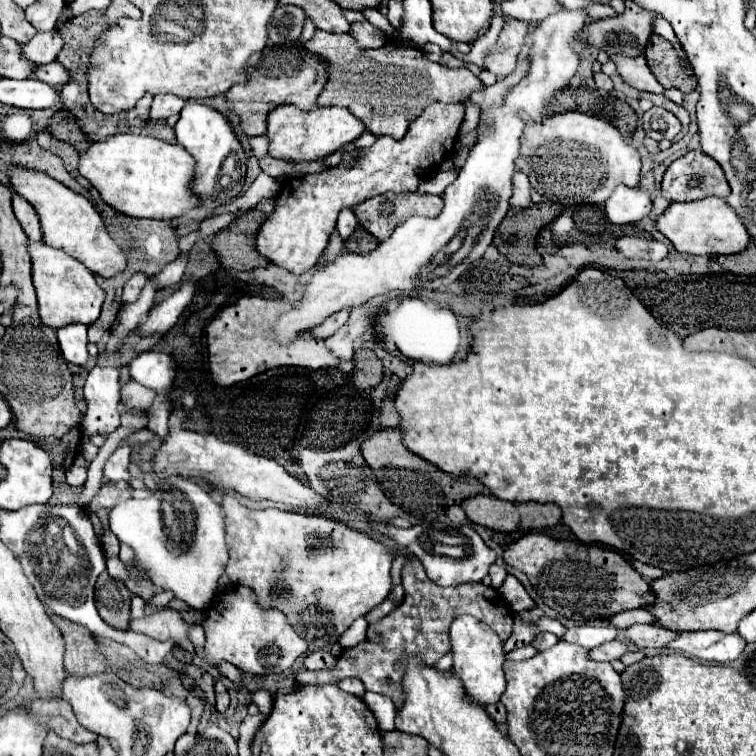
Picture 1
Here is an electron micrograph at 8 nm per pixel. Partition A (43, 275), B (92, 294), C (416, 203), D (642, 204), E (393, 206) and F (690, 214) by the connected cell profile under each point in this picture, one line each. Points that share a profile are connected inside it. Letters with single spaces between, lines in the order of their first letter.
A B
C E
D
F

